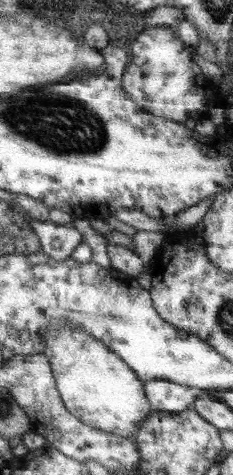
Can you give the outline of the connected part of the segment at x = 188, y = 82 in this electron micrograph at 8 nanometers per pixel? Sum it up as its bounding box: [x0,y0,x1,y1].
[123,27,216,122]

